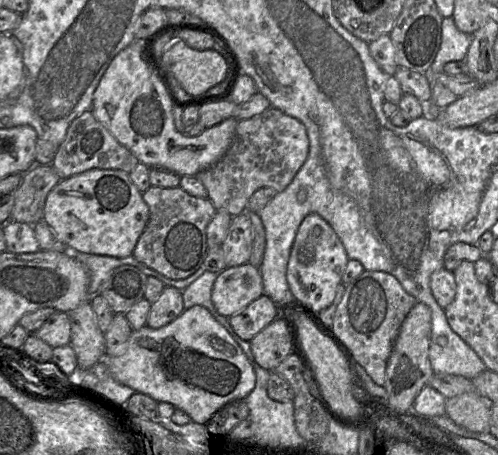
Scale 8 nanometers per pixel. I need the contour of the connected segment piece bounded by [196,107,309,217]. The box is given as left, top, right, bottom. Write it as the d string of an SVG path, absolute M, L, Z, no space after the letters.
M269 107L261 114L239 120L226 153L196 178L204 185L216 211L225 210L233 217L247 210L248 201L256 190L269 187L277 193L283 191L306 161L308 153L305 126L279 109Z

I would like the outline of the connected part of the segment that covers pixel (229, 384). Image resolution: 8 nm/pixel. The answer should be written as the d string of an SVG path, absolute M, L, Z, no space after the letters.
M200 305L184 310L175 320L161 328L153 329L145 325L134 330L120 355L105 355L102 361L105 361L110 374L117 382L135 392L148 395L157 402L172 404L198 424L206 423L215 412L227 404L244 400L253 390L256 381L253 366L240 346L210 312Z

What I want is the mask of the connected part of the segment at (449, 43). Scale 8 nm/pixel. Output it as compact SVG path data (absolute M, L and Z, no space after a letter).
M452 16L443 18L441 44L430 67L430 73L440 74L446 63L465 59L472 39L473 35L457 28Z

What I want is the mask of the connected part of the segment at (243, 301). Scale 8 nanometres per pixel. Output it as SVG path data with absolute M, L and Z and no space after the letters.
M246 263L227 267L218 273L212 287L211 301L220 315L229 318L263 293L259 269Z

